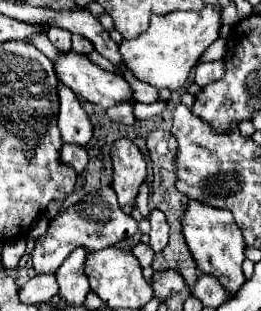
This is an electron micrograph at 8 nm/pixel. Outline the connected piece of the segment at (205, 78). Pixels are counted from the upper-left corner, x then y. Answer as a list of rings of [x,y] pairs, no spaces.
[[[217,60],[217,62],[203,62],[197,66],[195,70],[195,84],[205,88],[207,84],[217,82],[221,76],[225,74],[225,62]]]

